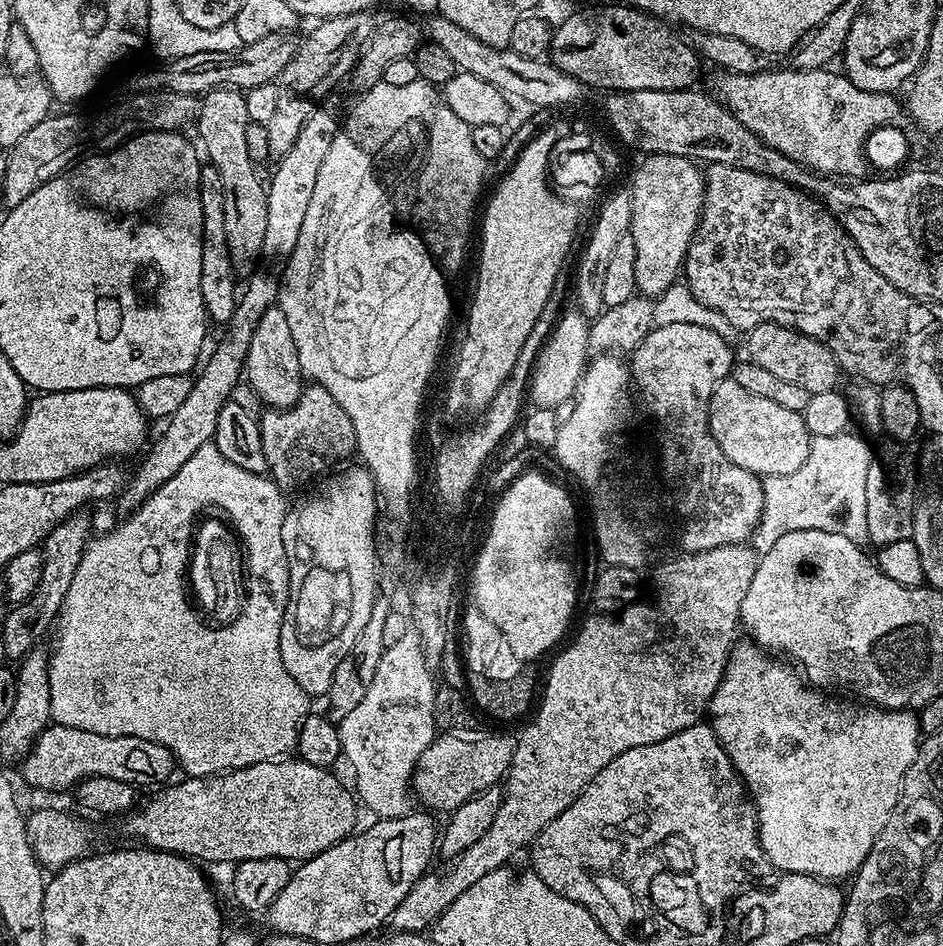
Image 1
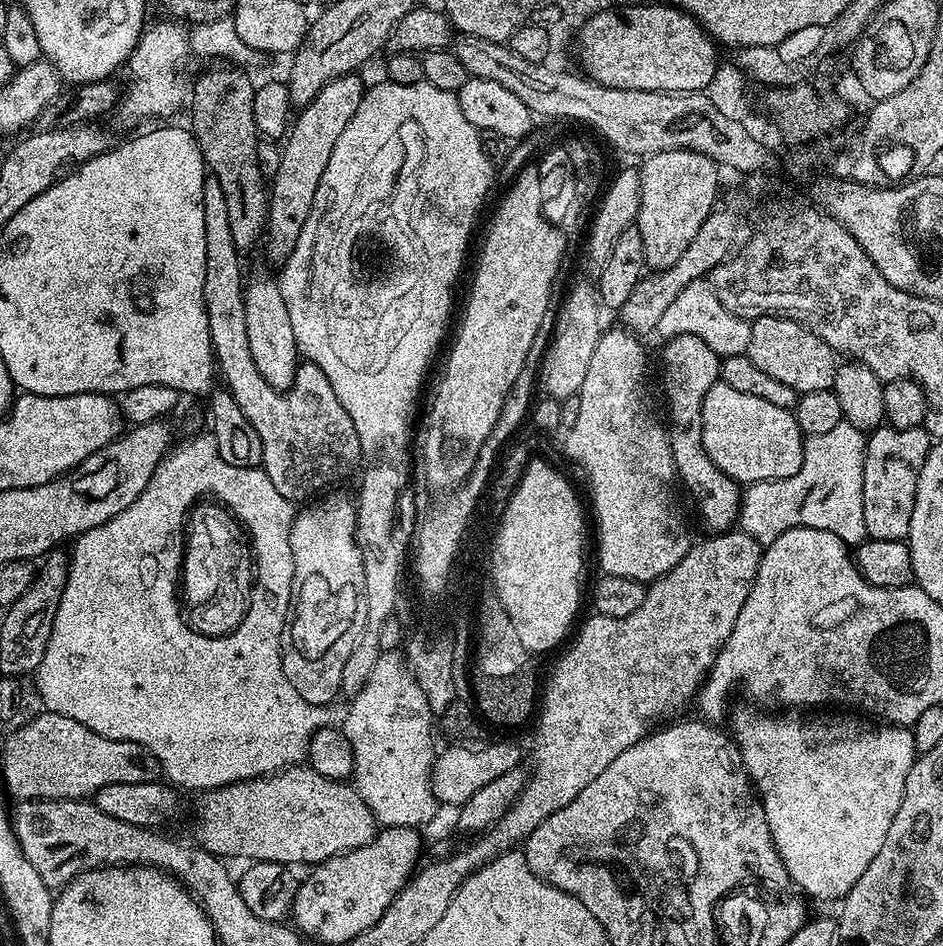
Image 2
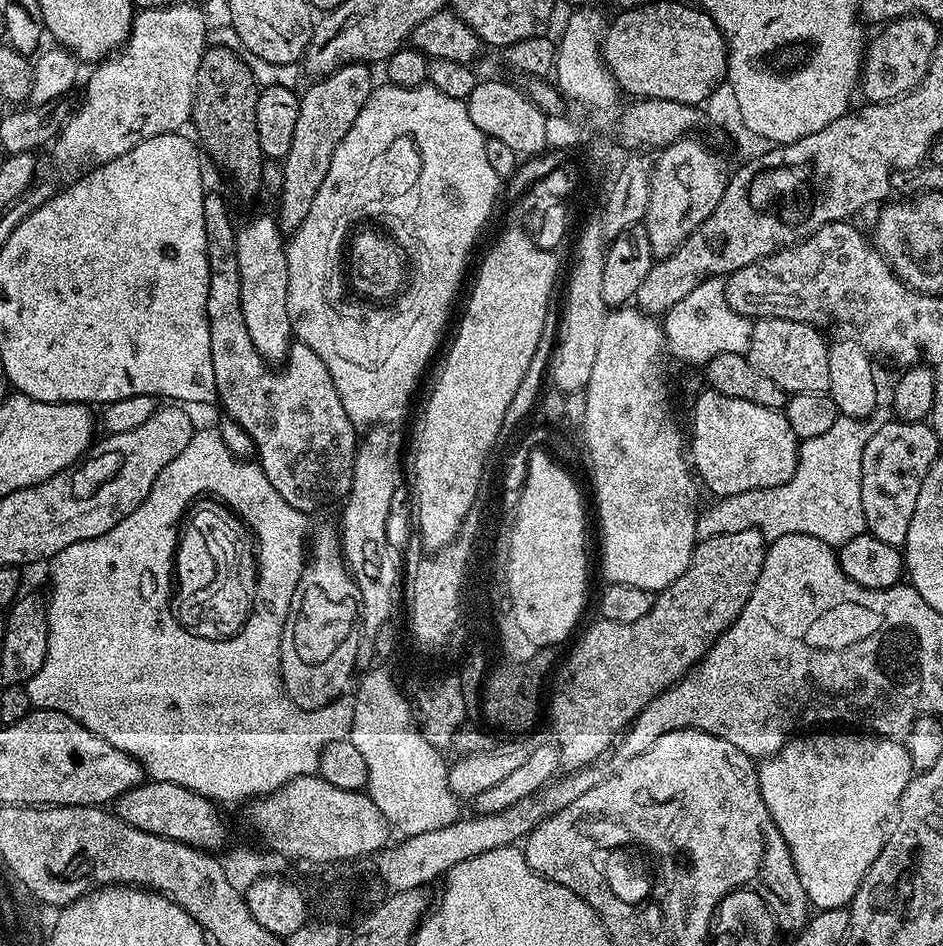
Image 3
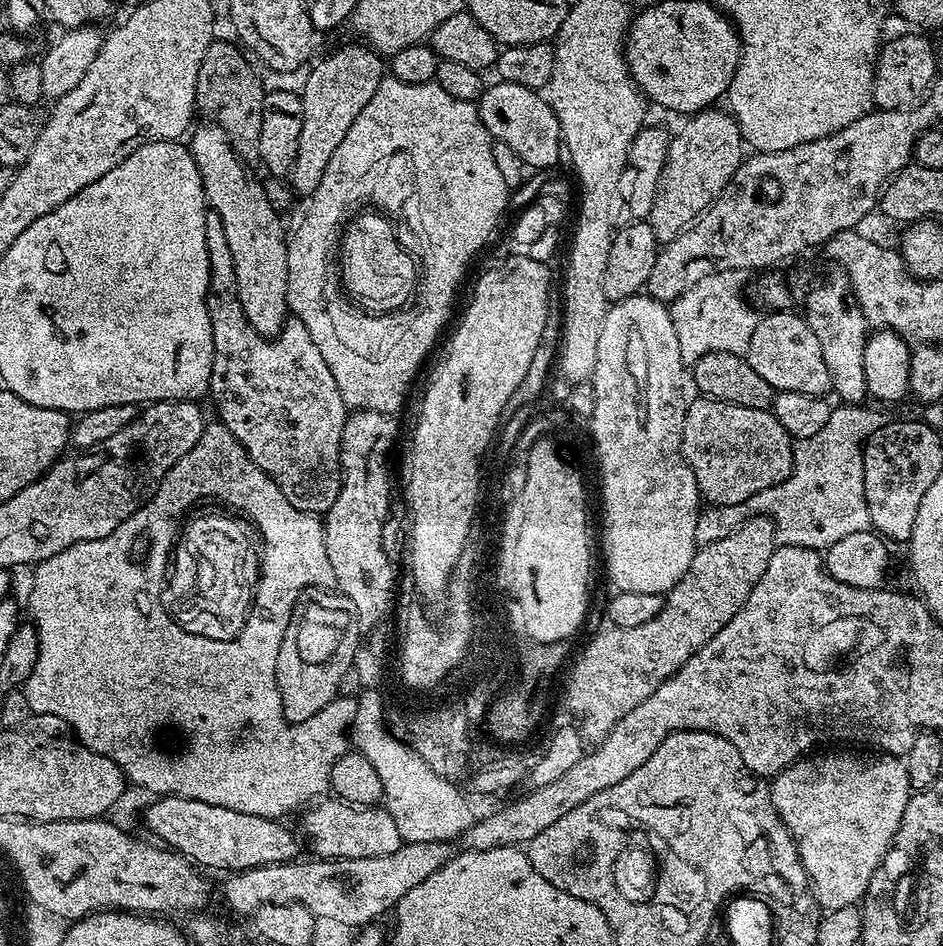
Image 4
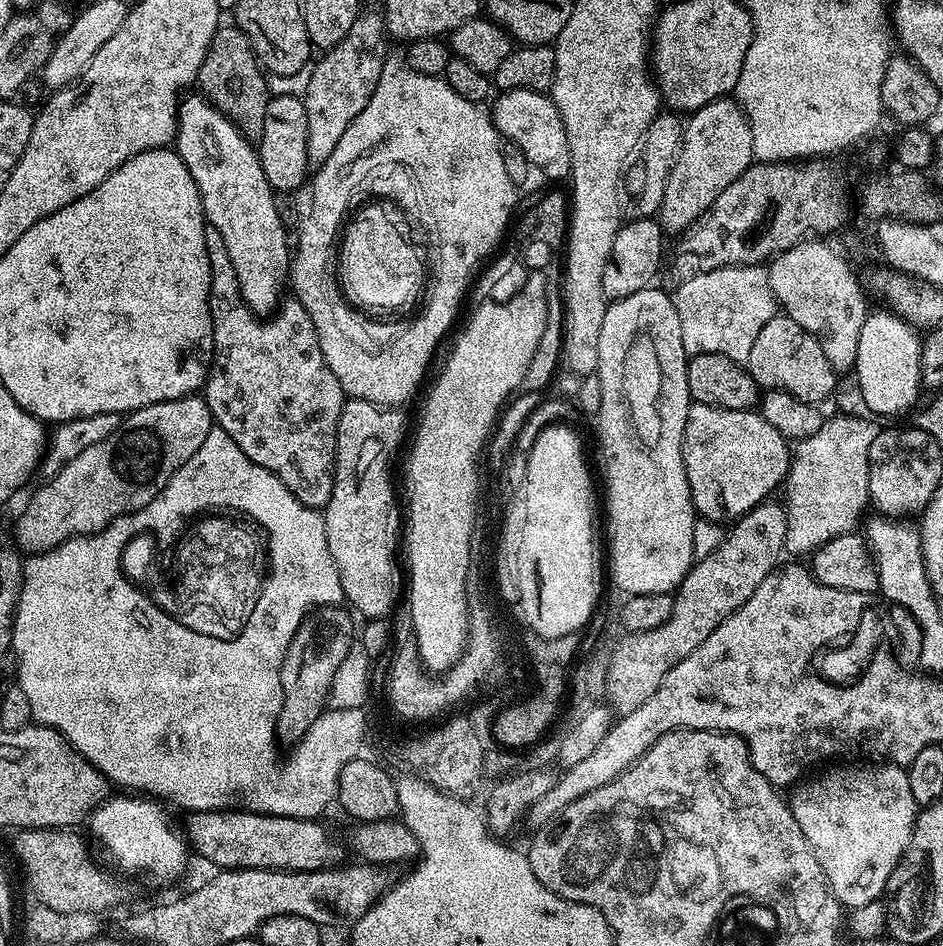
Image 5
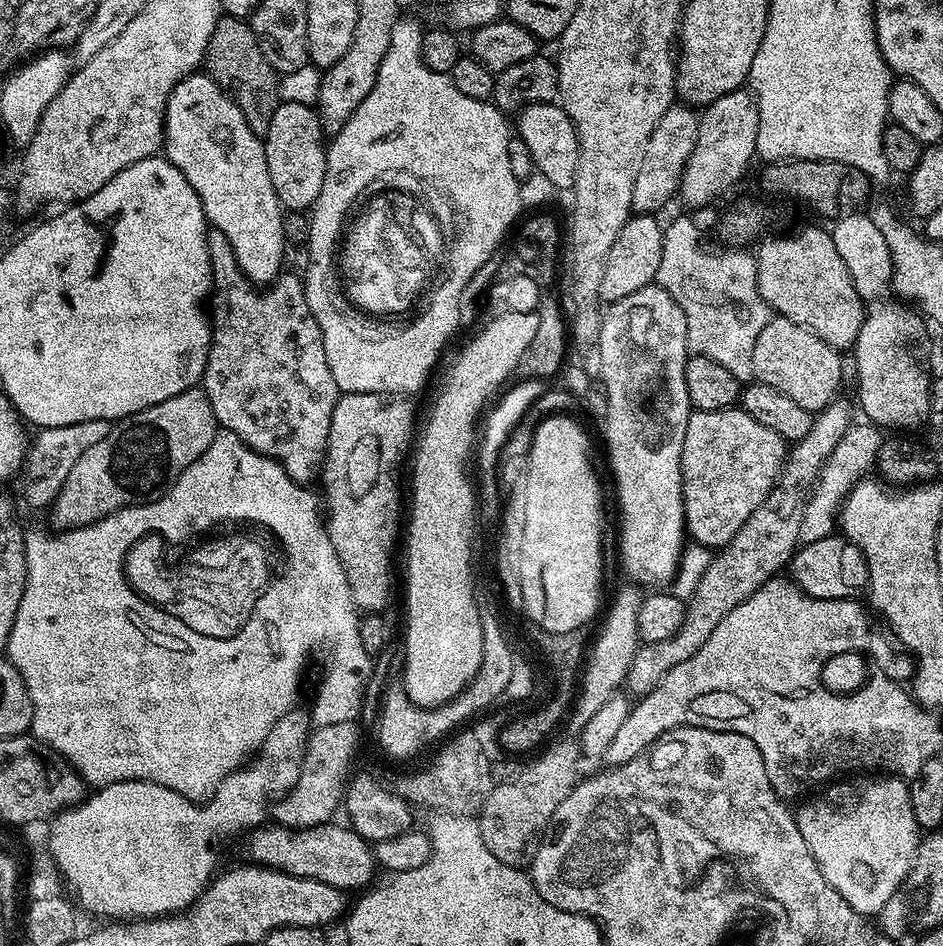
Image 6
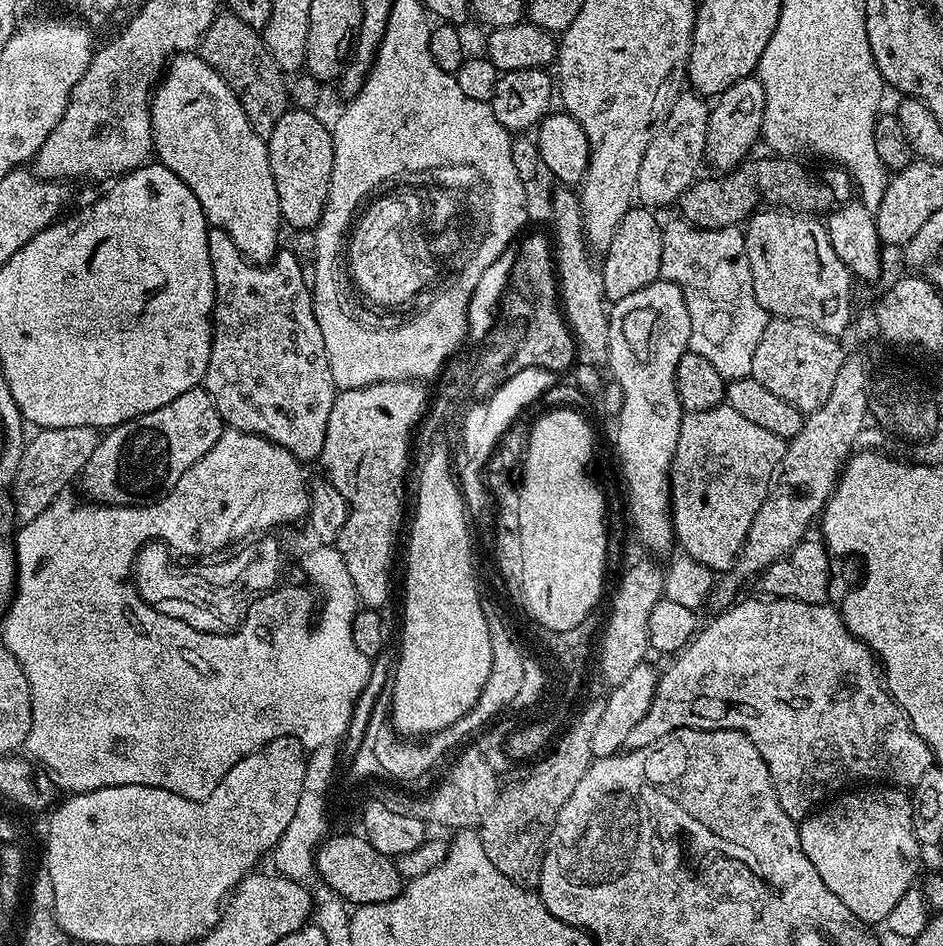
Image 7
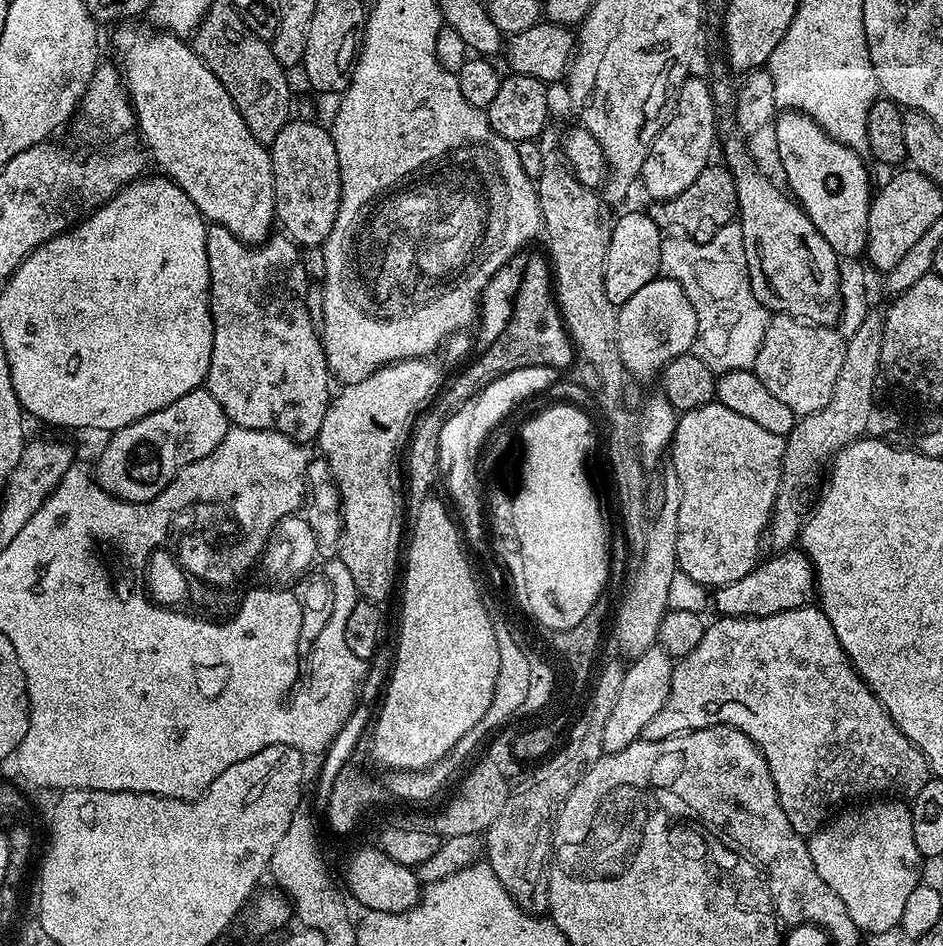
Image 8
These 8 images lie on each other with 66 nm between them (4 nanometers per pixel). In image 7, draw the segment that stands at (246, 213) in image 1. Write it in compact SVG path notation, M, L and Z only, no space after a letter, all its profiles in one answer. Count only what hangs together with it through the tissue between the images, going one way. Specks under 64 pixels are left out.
M221 10L201 38L198 55L234 90L238 102L242 102L242 110L246 110L246 118L250 118L254 134L267 138L278 118L290 107L290 84L278 62L270 58L263 35L246 26L233 12Z

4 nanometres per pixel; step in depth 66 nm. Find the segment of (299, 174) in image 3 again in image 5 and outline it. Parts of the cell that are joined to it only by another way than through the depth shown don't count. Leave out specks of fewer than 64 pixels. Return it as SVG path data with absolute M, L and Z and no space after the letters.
M361 11L356 17L354 26L346 33L346 38L333 48L327 49L320 61L312 64L310 86L302 97L306 106L306 154L308 163L319 166L330 158L330 153L338 146L342 134L346 134L346 126L362 114L366 102L370 102L370 94L374 94L374 86L378 86L378 78L382 78L382 66L390 58L388 52L390 37L384 27L384 17L379 11Z

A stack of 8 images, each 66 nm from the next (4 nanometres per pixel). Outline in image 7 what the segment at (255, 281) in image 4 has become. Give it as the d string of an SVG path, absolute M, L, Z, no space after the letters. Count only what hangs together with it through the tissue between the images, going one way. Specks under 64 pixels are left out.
M177 54L155 85L150 107L155 159L190 186L211 227L230 234L253 264L267 265L282 244L278 186L270 174L265 137L254 134L234 90L200 55Z

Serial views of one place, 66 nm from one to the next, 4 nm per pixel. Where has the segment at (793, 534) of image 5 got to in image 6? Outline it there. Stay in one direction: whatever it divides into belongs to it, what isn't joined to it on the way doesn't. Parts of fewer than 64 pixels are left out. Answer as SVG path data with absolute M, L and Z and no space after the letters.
M871 422L861 423L853 423L848 433L838 442L838 446L834 446L830 458L826 458L826 462L822 466L819 478L812 485L800 519L801 541L807 542L833 535L838 524L840 506L847 498L848 492L865 474L871 473L868 471L873 471L876 455L882 443L882 435L880 436L882 432Z

